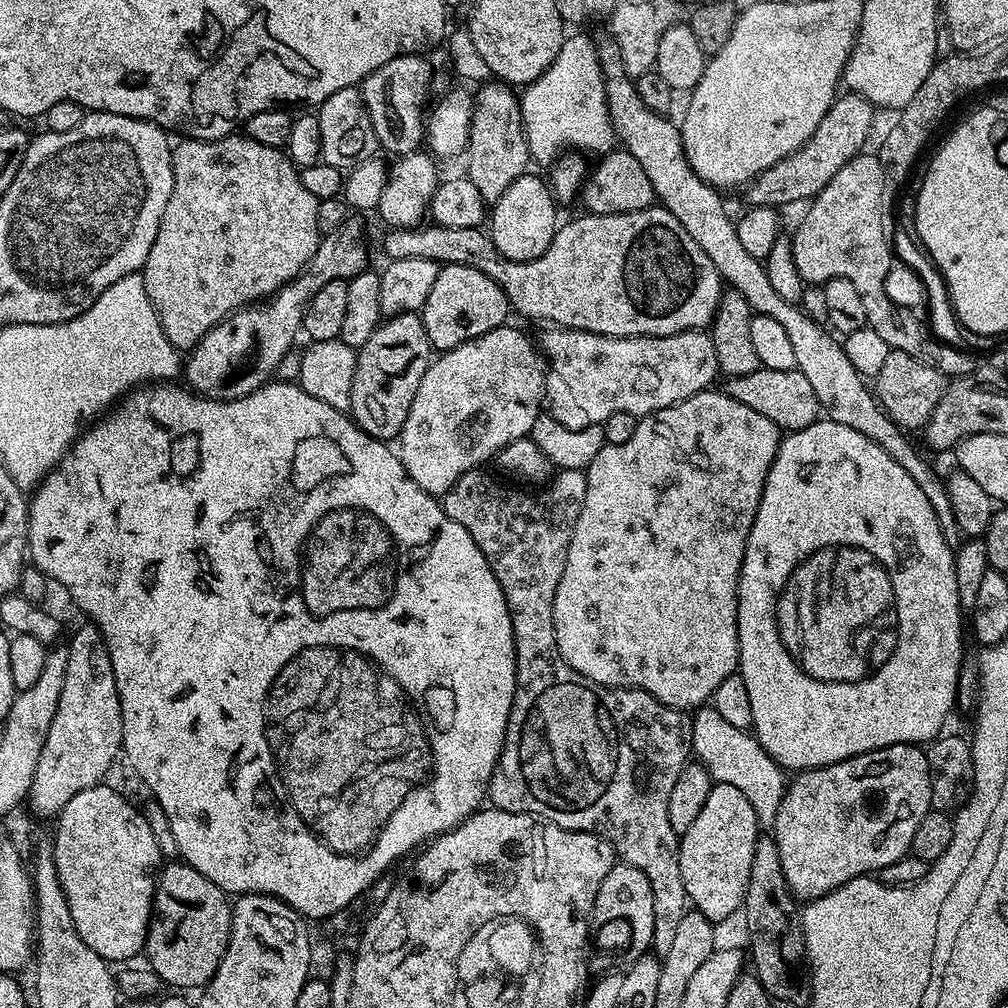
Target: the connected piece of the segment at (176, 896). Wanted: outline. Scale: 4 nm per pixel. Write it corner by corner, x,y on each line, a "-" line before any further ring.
174,860
167,864
159,871
157,877
144,956
148,958
147,965
158,974
163,985
174,986
176,988
173,989
176,990
182,990
178,988
198,990
212,980
225,956
232,929
232,904
227,893
184,861

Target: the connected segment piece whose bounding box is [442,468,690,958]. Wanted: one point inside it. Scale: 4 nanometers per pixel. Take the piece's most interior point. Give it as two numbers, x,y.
589,758

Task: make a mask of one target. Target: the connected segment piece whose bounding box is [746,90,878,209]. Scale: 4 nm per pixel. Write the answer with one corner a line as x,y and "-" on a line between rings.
845,91
833,100
830,110
826,110
826,118
814,130
811,138
796,152
786,158
774,162
751,184
747,185
748,204
779,209
780,204
796,204
799,200
811,201
858,154
865,151
864,143
872,132
872,123
876,120
877,109
871,102
857,93

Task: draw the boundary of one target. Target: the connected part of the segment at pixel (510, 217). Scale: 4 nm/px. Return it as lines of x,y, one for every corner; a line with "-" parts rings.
525,174
514,182
510,182
510,186
506,186
506,194
502,194
502,198
498,198
498,202
491,205
490,208
490,224
492,220
490,235
497,252
505,260
517,261
538,258
550,246
558,227
558,219
556,220
558,204
553,197
551,187
541,177
540,181
538,177
532,175

